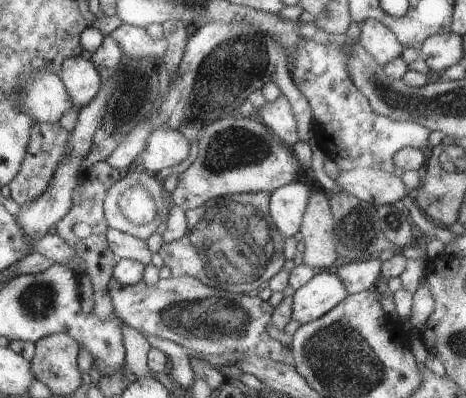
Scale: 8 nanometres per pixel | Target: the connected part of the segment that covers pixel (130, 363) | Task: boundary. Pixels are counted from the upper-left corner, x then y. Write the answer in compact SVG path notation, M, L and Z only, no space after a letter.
M121 324L123 345L125 348L125 367L136 378L152 378L152 373L147 367L147 354L151 346L138 331L135 331L127 324Z

